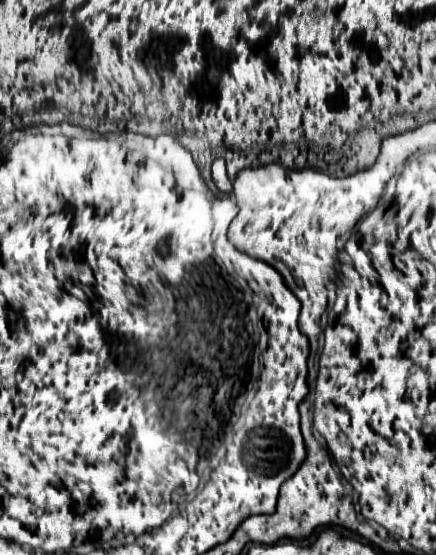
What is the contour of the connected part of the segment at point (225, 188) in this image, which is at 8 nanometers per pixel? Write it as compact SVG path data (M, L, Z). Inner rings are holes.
M216 159L214 161L214 165L212 165L212 179L214 179L214 183L216 183L216 187L222 191L222 193L230 193L232 191L232 183L230 183L230 179L228 179L228 175L226 175L226 163L224 163L224 159Z

